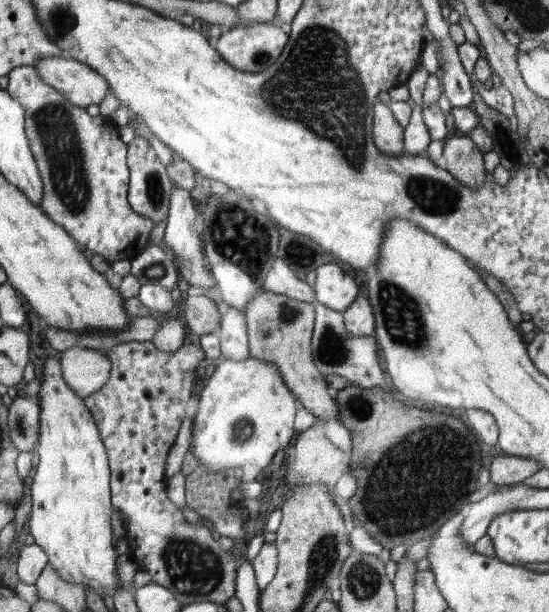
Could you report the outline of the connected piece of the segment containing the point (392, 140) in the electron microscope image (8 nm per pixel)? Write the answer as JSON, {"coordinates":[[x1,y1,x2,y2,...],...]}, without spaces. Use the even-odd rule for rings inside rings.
{"coordinates":[[379,100,373,105,372,135,380,152,393,156,403,153,403,128,396,122,391,109]]}

